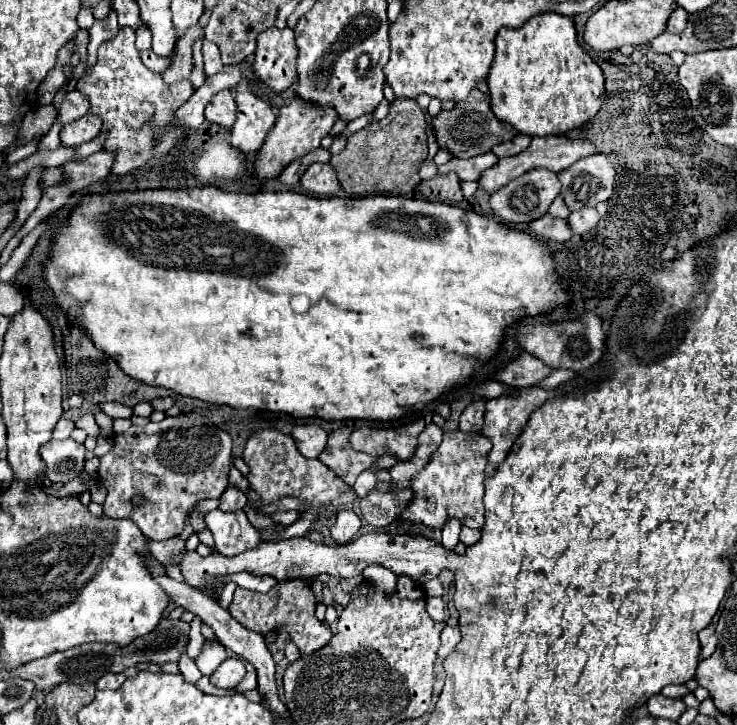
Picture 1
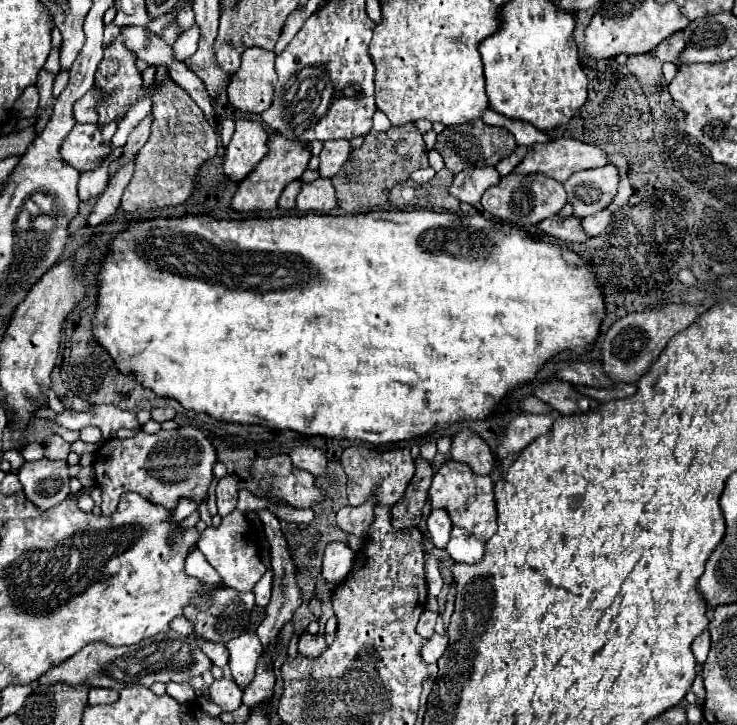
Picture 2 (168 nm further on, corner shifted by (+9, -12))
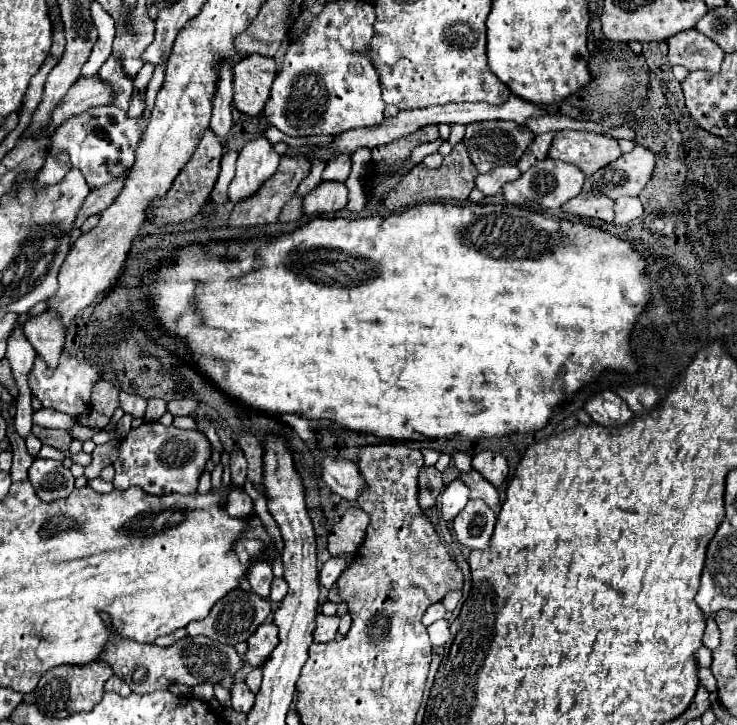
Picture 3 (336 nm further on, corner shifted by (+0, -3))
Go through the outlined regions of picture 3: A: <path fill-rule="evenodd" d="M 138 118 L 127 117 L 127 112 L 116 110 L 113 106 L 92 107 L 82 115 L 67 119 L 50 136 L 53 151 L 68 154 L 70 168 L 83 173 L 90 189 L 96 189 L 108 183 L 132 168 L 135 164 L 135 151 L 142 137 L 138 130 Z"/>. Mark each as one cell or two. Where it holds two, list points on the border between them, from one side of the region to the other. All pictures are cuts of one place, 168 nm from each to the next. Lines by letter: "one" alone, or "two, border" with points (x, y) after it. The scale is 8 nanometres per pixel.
A: one

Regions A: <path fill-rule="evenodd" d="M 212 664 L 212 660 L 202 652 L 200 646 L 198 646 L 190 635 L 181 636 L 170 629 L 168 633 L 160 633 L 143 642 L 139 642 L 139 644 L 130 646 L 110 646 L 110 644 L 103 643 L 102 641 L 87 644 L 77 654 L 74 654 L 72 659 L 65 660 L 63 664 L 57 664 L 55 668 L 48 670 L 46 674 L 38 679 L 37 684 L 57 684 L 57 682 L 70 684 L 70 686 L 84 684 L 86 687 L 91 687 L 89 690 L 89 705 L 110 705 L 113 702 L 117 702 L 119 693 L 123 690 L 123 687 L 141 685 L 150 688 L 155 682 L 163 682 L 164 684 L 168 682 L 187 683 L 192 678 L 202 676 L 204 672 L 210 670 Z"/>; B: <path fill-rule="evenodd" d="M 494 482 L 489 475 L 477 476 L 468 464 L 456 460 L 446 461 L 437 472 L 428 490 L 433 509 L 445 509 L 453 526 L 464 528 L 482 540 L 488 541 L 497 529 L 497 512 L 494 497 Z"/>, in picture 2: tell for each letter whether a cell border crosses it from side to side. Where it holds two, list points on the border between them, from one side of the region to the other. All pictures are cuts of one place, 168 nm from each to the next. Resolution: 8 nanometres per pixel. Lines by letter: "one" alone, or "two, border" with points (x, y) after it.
A: two, border (91, 688), (95, 686), (109, 687), (119, 692)
B: one

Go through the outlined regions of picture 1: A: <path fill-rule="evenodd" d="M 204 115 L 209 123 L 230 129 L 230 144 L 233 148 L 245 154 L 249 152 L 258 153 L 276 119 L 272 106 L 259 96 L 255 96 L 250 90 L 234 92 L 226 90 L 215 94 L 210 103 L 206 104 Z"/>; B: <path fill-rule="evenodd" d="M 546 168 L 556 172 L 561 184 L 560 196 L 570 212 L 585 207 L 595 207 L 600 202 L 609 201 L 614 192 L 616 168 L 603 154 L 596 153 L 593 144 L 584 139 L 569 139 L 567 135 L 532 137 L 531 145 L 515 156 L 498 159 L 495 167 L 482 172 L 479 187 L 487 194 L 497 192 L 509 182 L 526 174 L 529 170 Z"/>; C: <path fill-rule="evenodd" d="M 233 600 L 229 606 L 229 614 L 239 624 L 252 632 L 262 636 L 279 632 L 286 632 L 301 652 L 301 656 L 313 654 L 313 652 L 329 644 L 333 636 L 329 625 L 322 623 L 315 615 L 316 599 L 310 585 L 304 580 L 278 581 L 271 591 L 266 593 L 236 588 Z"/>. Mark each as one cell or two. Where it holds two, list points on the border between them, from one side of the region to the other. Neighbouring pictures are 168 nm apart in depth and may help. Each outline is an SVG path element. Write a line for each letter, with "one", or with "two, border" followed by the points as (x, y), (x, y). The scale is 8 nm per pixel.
A: two, border (233, 92), (235, 120), (231, 125), (231, 129)
B: two, border (596, 153), (581, 157), (557, 173)
C: one

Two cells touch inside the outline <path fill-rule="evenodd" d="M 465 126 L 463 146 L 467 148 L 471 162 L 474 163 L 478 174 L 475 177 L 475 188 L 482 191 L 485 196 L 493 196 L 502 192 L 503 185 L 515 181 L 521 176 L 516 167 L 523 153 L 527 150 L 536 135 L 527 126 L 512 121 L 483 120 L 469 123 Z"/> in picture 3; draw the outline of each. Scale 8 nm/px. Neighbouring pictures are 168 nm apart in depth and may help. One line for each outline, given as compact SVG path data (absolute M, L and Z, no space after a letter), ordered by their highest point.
M483 120L469 123L465 126L463 146L467 148L471 162L474 163L478 174L488 173L492 168L500 165L515 165L521 159L536 135L527 126L512 121Z
M500 165L492 168L488 173L477 174L475 188L482 191L485 196L493 196L502 192L503 185L515 181L521 174L515 165Z

